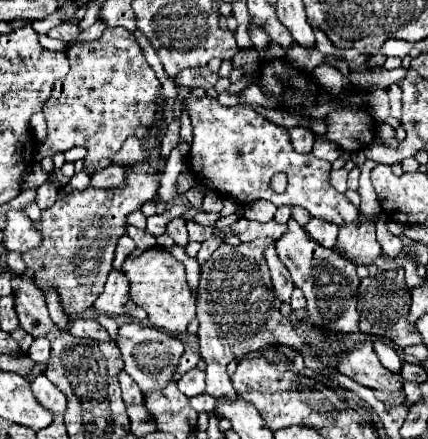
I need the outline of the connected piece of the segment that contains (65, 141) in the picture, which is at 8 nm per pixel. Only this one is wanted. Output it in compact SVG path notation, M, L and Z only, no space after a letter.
M107 27L99 39L71 45L67 57L71 61L69 75L55 83L51 99L43 105L49 135L47 141L37 147L35 157L39 161L41 157L51 157L57 151L69 151L79 145L87 149L83 159L85 173L93 175L113 165L111 157L127 137L135 135L137 127L153 125L159 109L161 83L145 61L135 35L121 27Z

